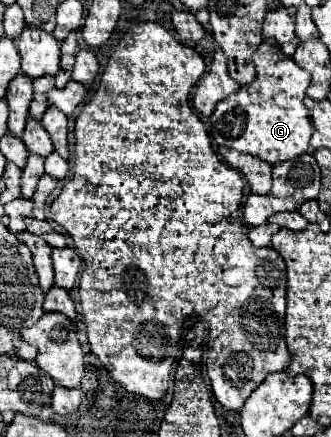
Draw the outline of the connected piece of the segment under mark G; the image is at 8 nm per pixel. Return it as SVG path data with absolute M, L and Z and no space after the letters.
M272 39L264 41L254 53L256 79L242 85L236 93L222 99L212 117L210 133L218 145L258 155L270 165L292 161L294 157L310 151L312 119L308 119L308 109L302 99L310 85L310 75L302 67L294 65L290 57L280 51L280 45Z

